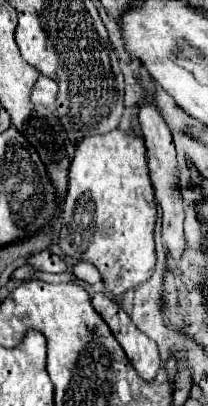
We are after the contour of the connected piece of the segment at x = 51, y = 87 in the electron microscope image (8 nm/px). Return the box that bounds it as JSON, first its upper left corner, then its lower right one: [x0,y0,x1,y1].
[30,75,58,109]

